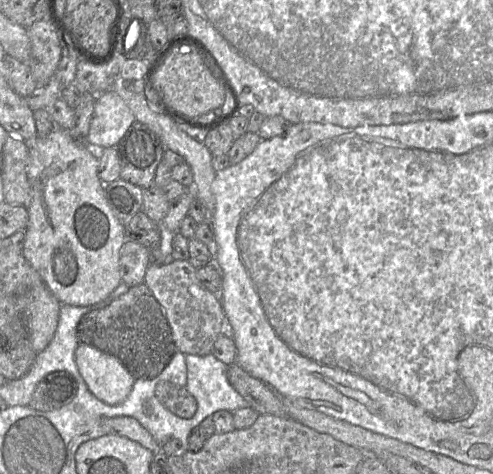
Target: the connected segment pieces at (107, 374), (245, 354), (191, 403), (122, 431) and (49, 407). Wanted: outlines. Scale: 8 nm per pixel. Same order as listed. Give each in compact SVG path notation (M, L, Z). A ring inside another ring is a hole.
M78 345L75 362L90 392L101 402L118 405L130 394L135 379L115 356Z
M297 123L290 126L289 130L281 135L270 139L262 139L254 151L244 160L237 164L231 164L224 170L216 172L212 183L212 192L215 199L215 207L209 216L216 242L215 265L222 275L222 290L219 299L226 318L226 330L234 340L236 346L236 363L239 364L249 375L261 380L270 386L281 398L287 398L300 407L322 412L335 419L349 422L377 434L398 440L400 436L408 434L408 444L418 448L424 446L423 440L441 433L447 429L447 425L467 422L470 416L466 414L461 420L447 420L438 418L434 411L418 401L398 391L380 384L353 370L331 363L316 360L298 350L287 342L272 324L261 297L251 279L238 250L239 226L248 213L250 213L263 194L275 183L277 183L296 163L298 157L308 148L322 142L333 139L352 139L352 128L334 125L331 123ZM423 420L436 424L436 430L428 433L429 424Z
M168 381L156 385L155 396L159 402L174 415L189 419L197 411L197 401L185 387L180 387Z
M118 416L102 419L102 427L108 429L110 434L127 437L138 442L154 453L161 452L161 446L155 441L147 429L136 419L127 416Z
M55 371L41 379L33 392L28 407L42 412L58 410L75 398L78 384L67 371Z

